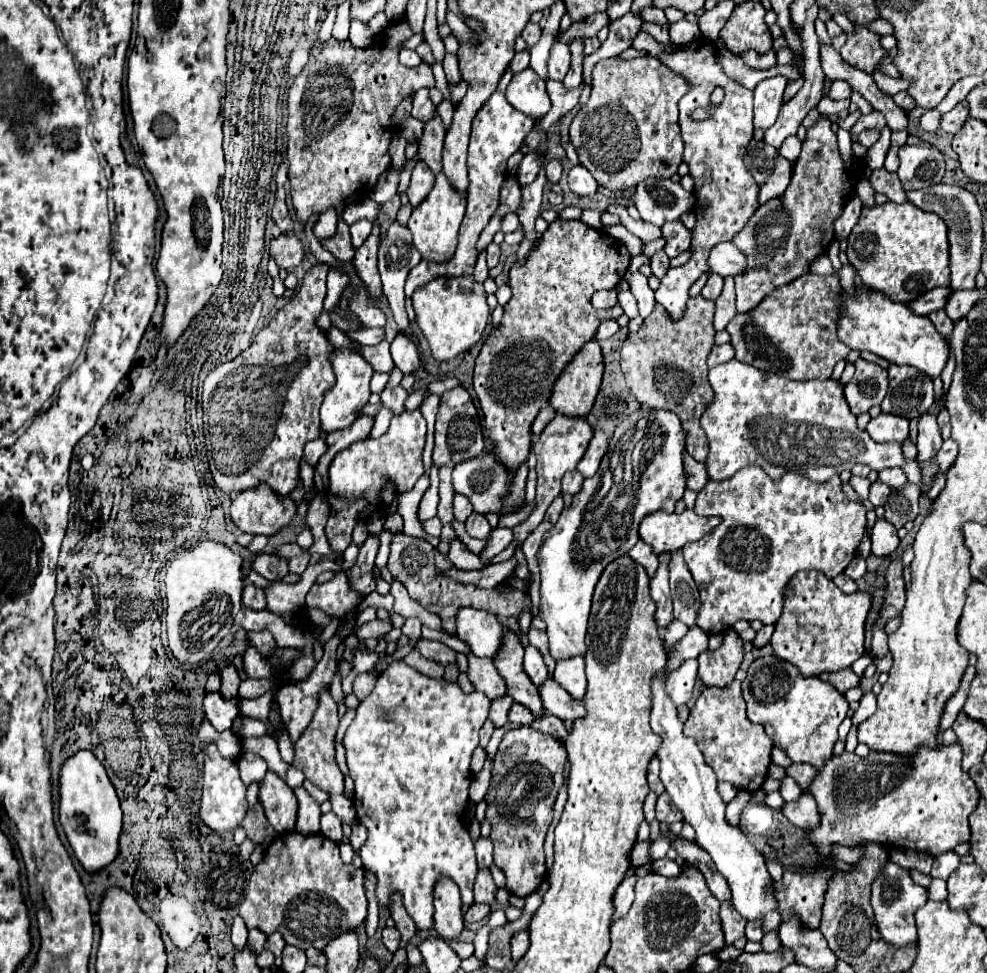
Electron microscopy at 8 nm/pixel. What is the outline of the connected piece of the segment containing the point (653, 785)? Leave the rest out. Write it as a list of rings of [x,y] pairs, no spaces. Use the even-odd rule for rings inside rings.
[[[654,756],[654,759],[650,761],[648,765],[648,785],[651,791],[654,791],[656,795],[661,795],[662,791],[665,791],[664,785],[659,777],[660,773],[660,759]]]

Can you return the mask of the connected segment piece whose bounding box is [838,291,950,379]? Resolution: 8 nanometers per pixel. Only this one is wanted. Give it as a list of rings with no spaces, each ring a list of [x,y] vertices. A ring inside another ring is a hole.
[[[856,291],[856,299],[850,299],[844,293],[844,307],[844,317],[838,323],[838,335],[850,349],[876,353],[896,365],[912,365],[932,379],[942,375],[950,357],[950,343],[936,333],[928,317],[916,315],[908,309],[908,305],[890,301],[884,293],[876,291]]]

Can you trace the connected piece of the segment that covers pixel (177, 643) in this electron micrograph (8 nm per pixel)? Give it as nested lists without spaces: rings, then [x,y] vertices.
[[[202,541],[198,547],[170,561],[164,583],[168,601],[168,645],[174,657],[182,663],[200,663],[208,659],[218,641],[228,633],[232,613],[238,613],[242,607],[242,557],[224,543]]]

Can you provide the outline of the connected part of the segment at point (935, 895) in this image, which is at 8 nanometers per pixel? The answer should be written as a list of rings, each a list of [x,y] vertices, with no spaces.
[[[934,879],[930,883],[930,899],[932,901],[944,901],[946,899],[946,881],[944,879]]]

